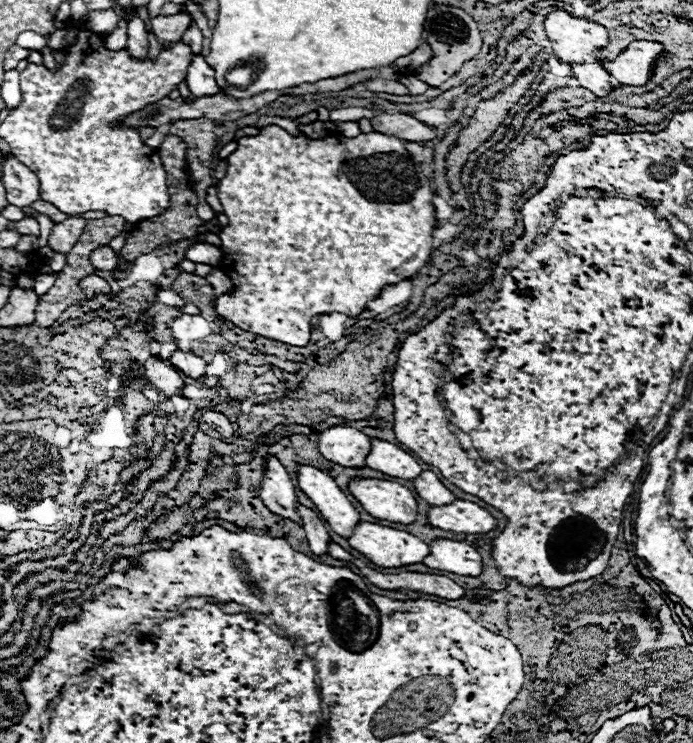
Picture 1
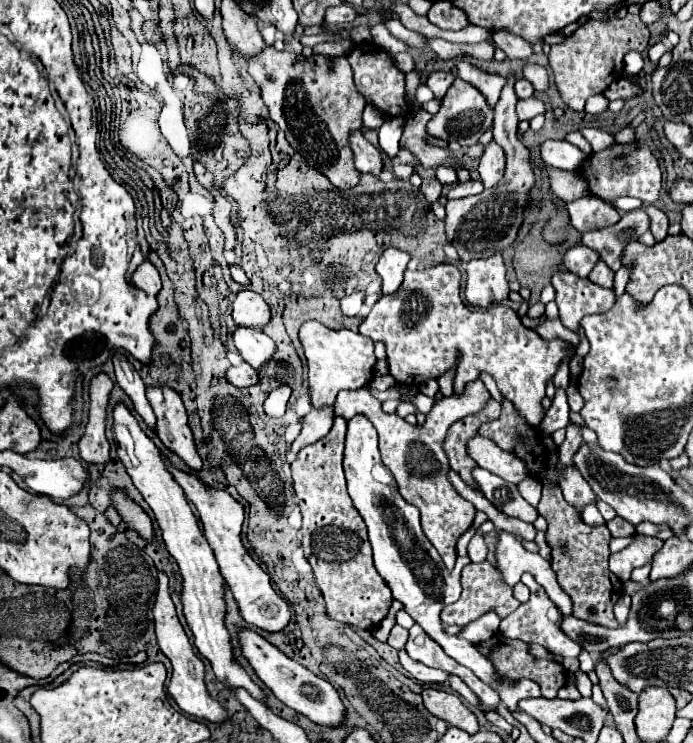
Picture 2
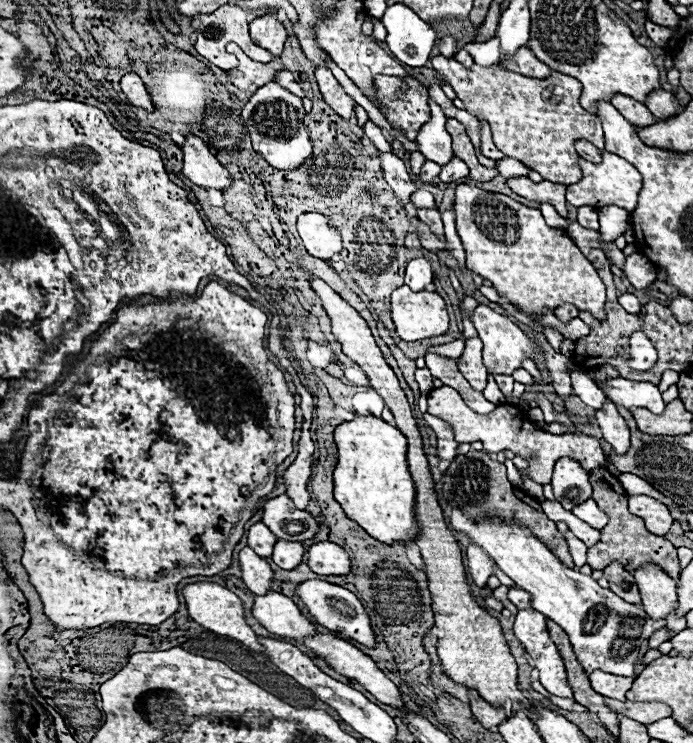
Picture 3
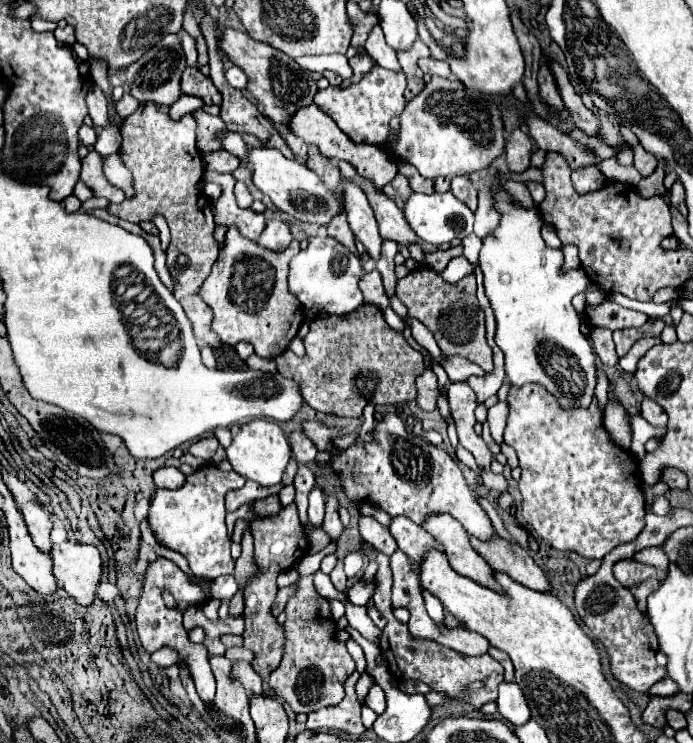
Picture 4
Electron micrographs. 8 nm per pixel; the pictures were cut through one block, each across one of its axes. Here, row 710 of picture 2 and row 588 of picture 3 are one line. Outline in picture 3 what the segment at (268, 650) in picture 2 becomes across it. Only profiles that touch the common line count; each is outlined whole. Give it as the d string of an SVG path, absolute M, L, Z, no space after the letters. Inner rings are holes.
M306 580L296 588L296 592L298 592L300 600L304 602L304 606L308 608L308 612L316 618L318 624L326 626L328 630L332 630L336 634L352 638L352 640L360 642L362 646L366 646L366 648L376 646L376 636L372 632L370 618L368 618L364 606L362 606L362 602L356 600L356 596L350 590L346 590L338 584L324 582L324 580Z

